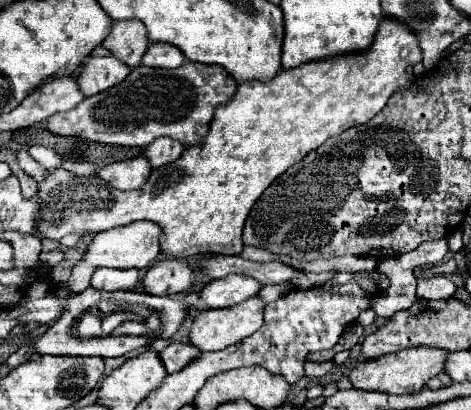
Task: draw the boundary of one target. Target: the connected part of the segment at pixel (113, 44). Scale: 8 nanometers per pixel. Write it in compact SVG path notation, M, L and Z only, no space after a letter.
M138 19L114 21L110 35L102 41L102 45L128 67L138 67L142 55L146 53L150 39L146 35L146 27Z

